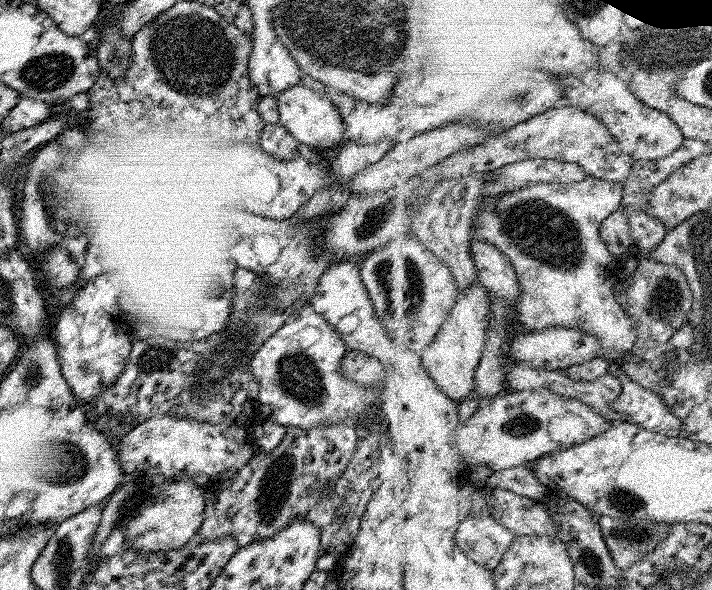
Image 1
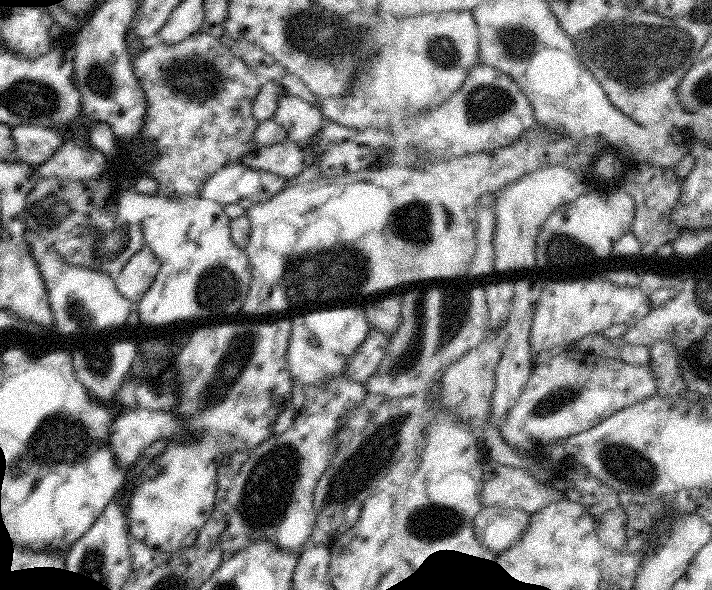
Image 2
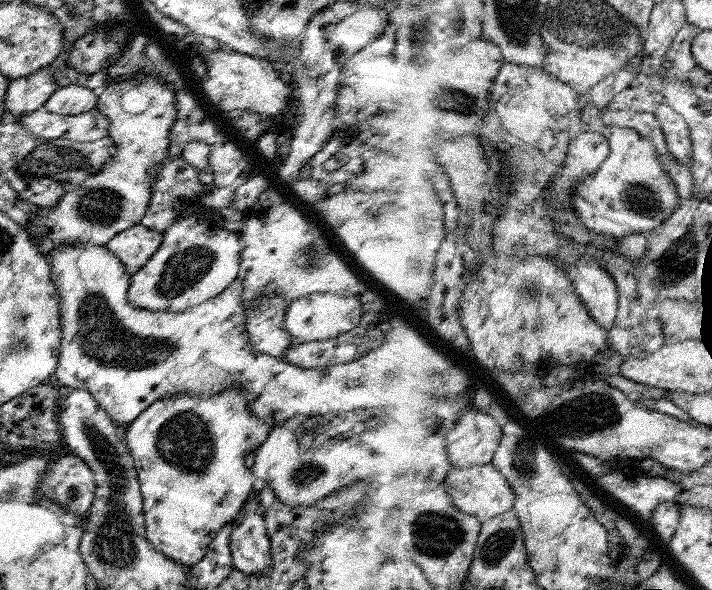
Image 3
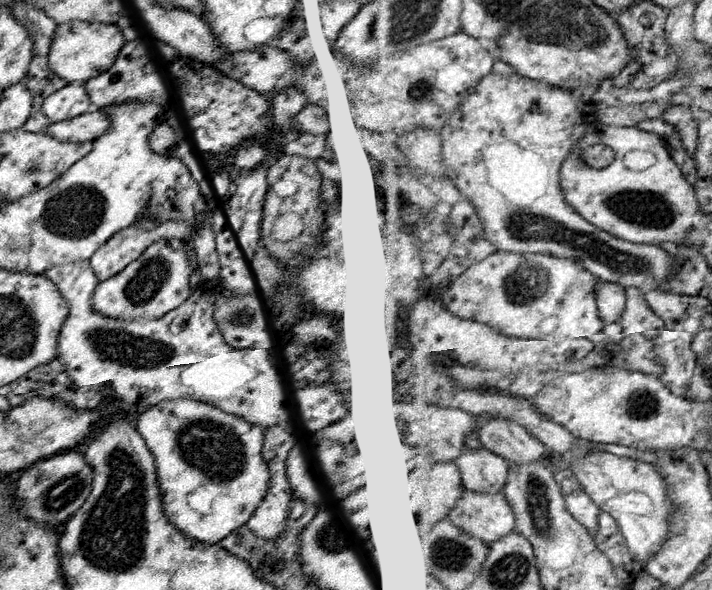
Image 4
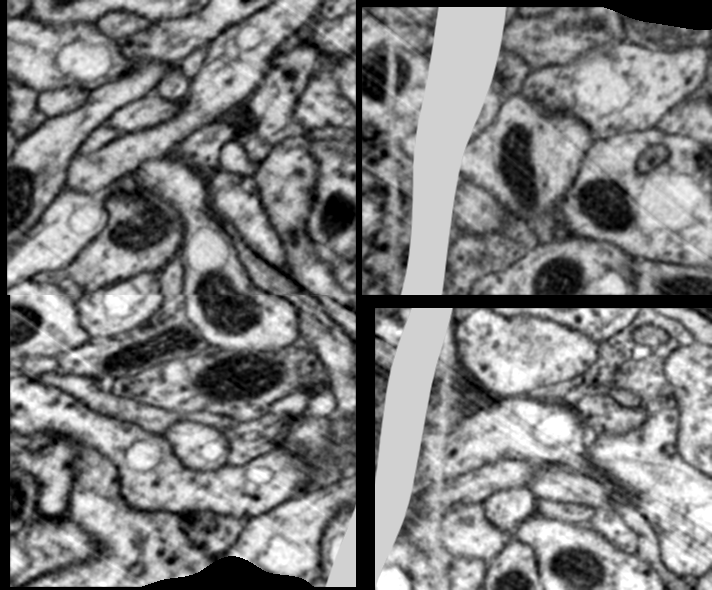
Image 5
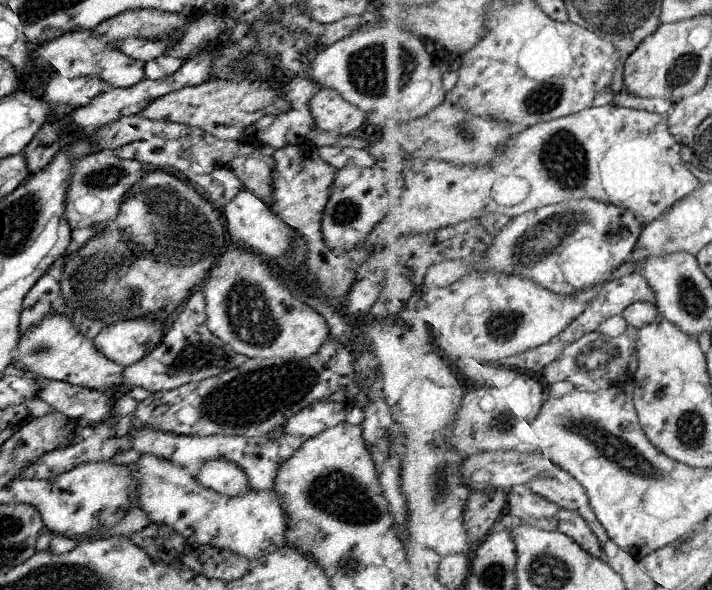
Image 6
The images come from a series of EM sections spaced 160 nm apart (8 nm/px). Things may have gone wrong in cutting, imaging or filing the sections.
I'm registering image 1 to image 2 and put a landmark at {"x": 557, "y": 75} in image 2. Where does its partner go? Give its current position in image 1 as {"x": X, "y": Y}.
{"x": 581, "y": 70}

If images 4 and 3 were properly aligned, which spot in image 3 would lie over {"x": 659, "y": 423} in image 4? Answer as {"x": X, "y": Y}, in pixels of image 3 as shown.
{"x": 611, "y": 433}

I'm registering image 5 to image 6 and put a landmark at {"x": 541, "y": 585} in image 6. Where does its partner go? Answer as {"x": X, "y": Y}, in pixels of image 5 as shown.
{"x": 567, "y": 586}

